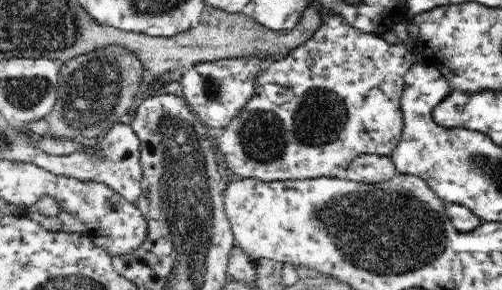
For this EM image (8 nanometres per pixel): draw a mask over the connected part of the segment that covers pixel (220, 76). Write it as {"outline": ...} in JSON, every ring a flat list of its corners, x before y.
{"outline":[[260,58,217,59,211,62,195,63,183,70,178,81,182,85,184,99,192,113,196,113,206,126,224,128,240,113,240,109,254,95,254,79,262,71]]}

